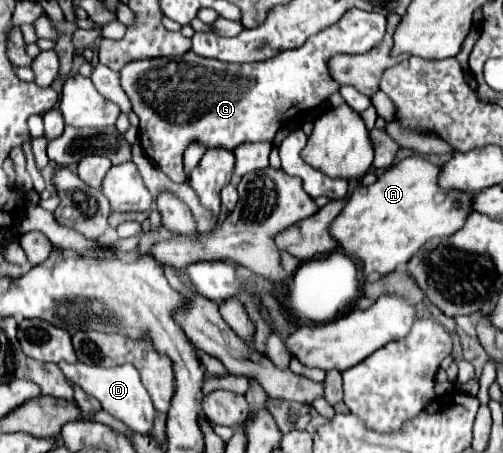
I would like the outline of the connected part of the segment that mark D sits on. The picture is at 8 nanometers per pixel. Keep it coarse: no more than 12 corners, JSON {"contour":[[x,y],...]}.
{"contour":[[59,363],[101,407],[151,433],[153,401],[131,363]]}

